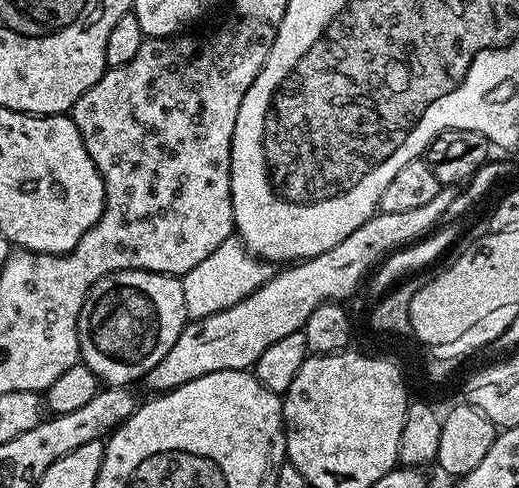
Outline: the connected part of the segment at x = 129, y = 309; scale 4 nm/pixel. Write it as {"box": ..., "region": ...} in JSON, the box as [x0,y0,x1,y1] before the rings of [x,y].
{"box":[78,269,189,386],"region":[[[117,269],[106,274],[90,287],[86,299],[82,303],[82,311],[78,319],[78,339],[80,340],[80,361],[94,375],[100,378],[105,386],[131,386],[131,381],[147,378],[148,372],[174,347],[178,335],[189,320],[184,302],[184,282],[180,277],[172,277],[169,273],[151,273],[145,269]]]}

